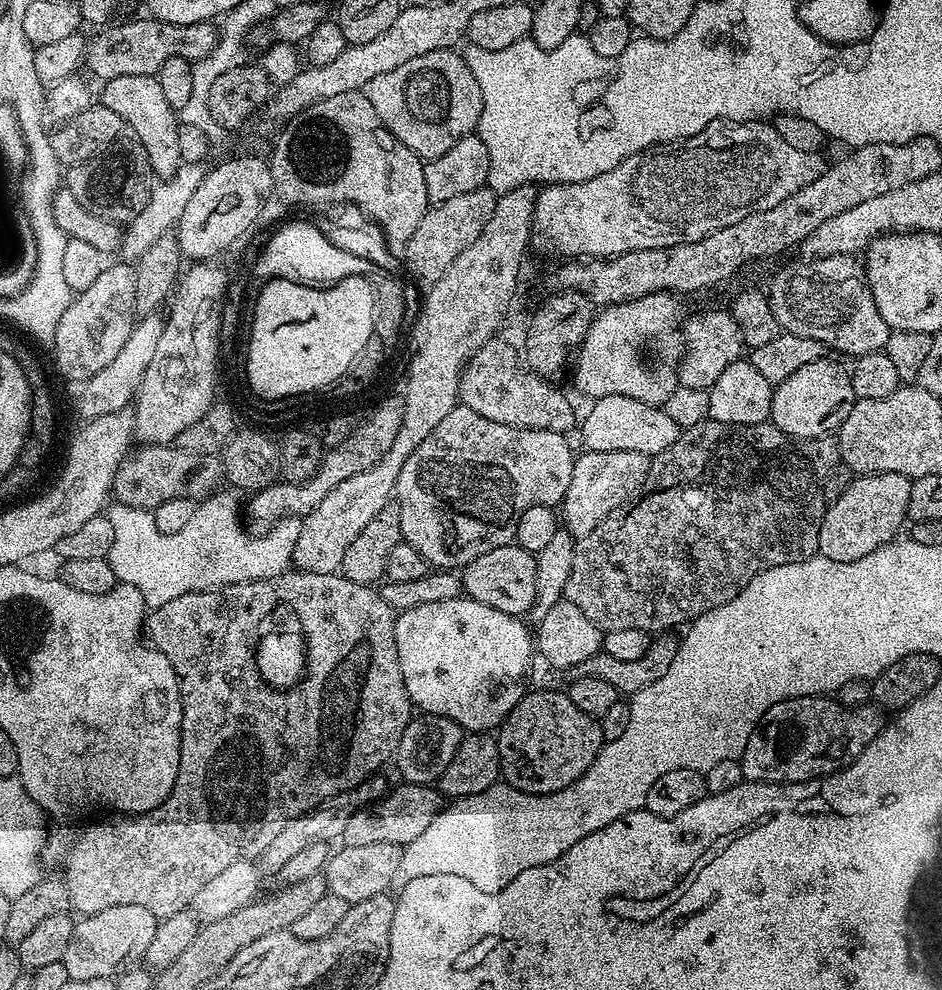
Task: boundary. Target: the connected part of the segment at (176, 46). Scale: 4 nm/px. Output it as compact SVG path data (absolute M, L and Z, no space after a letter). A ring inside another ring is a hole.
M147 18L120 24L117 28L105 27L93 40L86 44L86 68L89 68L100 82L122 78L126 74L155 76L166 58L184 56L193 62L206 58L214 50L218 28L215 23L171 24L165 20Z

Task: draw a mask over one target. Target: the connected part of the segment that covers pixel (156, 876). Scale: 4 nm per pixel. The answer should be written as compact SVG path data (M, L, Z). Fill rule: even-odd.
M285 570L285 571L283 571L283 572L281 572L281 573L280 573L280 575L279 575L279 576L275 576L275 577L274 577L274 578L266 578L266 579L265 579L265 580L251 580L251 581L250 581L250 582L242 582L242 583L241 583L241 584L225 584L225 585L224 585L224 587L222 587L222 588L205 588L205 589L204 589L204 591L202 591L202 592L187 592L187 593L186 593L186 594L182 594L182 598L174 598L174 599L173 599L173 600L171 600L171 601L170 601L170 602L166 602L166 606L158 606L158 607L157 607L157 608L154 608L154 609L151 609L151 611L149 611L149 612L148 612L148 613L147 613L147 616L146 616L146 636L147 636L147 639L148 639L148 640L149 640L149 641L150 641L150 644L151 644L151 647L154 647L154 648L156 648L156 649L157 649L157 650L158 650L158 651L159 651L159 652L161 652L161 654L163 654L163 655L164 655L164 656L167 656L167 657L168 657L168 661L169 661L169 662L170 662L170 666L174 666L174 670L175 670L175 671L176 671L176 676L177 676L177 678L179 678L179 679L180 679L180 698L181 698L181 700L183 700L183 701L184 701L184 709L183 709L183 710L182 710L182 722L181 722L181 723L180 723L180 761L179 761L179 762L178 762L178 774L177 774L177 775L176 775L176 781L175 781L175 782L174 782L174 786L173 786L173 787L172 787L172 792L171 792L171 794L169 794L169 796L168 796L168 797L166 797L166 798L165 798L165 799L164 799L164 801L163 801L163 802L161 802L161 804L159 804L159 805L158 805L158 806L157 806L157 807L156 807L156 808L151 808L151 809L150 809L150 810L149 810L149 812L137 812L137 813L135 813L135 814L116 814L116 815L113 815L113 817L114 817L114 818L113 818L113 820L100 820L100 821L98 821L98 822L97 822L97 824L92 824L92 825L90 825L90 826L89 826L89 828L88 828L88 829L86 829L86 830L85 830L85 832L84 832L84 833L82 833L82 834L81 834L81 836L80 836L80 837L78 837L78 838L77 838L77 840L75 840L75 839L73 839L73 840L72 840L72 841L71 841L71 844L70 844L70 851L69 851L69 852L68 852L68 853L67 853L67 856L66 856L66 859L65 859L65 860L64 860L64 861L63 861L63 864L62 864L62 869L63 869L63 868L64 868L64 873L62 873L62 879L63 879L63 882L64 882L64 885L65 885L65 886L66 886L66 890L70 890L70 902L71 902L71 903L72 903L72 908L73 908L73 909L75 909L75 911L77 911L77 910L78 910L78 911L77 911L77 913L79 913L79 915L80 915L80 916L89 916L89 915L90 915L90 914L98 914L98 910L110 910L110 906L143 906L143 907L144 907L144 909L146 909L146 910L150 910L150 914L154 914L154 915L155 915L155 916L156 916L156 917L157 917L157 918L163 918L163 917L166 917L166 916L173 916L173 915L174 915L174 914L178 914L178 913L179 913L179 912L183 912L183 911L185 911L185 909L187 909L187 908L188 908L188 907L189 907L189 905L191 905L191 904L192 904L192 903L193 903L193 900L194 900L194 897L195 897L195 896L196 896L196 895L197 895L197 894L198 894L198 890L202 890L202 886L206 886L206 882L210 882L210 878L214 878L214 877L216 877L216 875L218 875L218 874L222 874L222 870L226 870L226 866L230 866L230 865L231 865L231 864L233 864L233 863L234 863L234 862L238 862L238 861L239 861L239 860L250 860L250 861L255 861L255 860L256 860L256 859L257 859L257 858L259 858L259 856L261 856L261 855L262 855L262 854L263 854L263 853L264 853L264 851L265 851L265 850L266 850L266 846L270 846L270 842L274 842L274 838L278 838L278 834L279 834L279 832L281 832L281 831L282 831L282 826L286 826L286 822L290 822L290 821L291 821L291 820L293 820L293 819L294 819L294 818L298 818L298 817L299 817L299 816L301 816L301 815L302 815L302 814L306 814L306 813L307 813L307 812L312 812L312 811L313 811L313 810L314 810L314 809L316 809L316 807L318 807L318 806L319 806L319 805L320 805L320 804L324 804L324 803L326 803L326 802L327 802L327 800L329 800L329 799L330 799L330 798L334 798L334 797L335 797L335 796L336 796L336 795L337 795L337 794L339 794L339 792L350 792L350 791L353 791L353 790L356 790L356 789L359 789L359 788L360 788L360 787L361 787L361 786L360 786L360 785L359 785L359 784L360 784L360 783L362 783L362 782L363 782L363 780L364 780L364 779L366 779L366 778L367 778L367 776L372 776L372 775L374 775L374 774L375 774L375 772L376 772L376 771L378 771L378 770L379 770L379 768L380 768L380 767L382 767L382 766L383 766L383 764L384 764L384 763L386 763L386 762L387 762L387 760L388 760L388 763L389 763L389 761L391 761L391 760L392 760L392 759L393 759L393 757L395 757L395 754L396 754L396 747L397 747L397 746L398 746L398 742L399 742L399 741L400 741L400 739L401 739L401 738L402 738L402 730L406 730L406 726L407 726L407 725L408 725L408 723L409 723L409 722L410 722L410 721L412 721L412 720L413 720L413 718L414 718L414 705L413 705L413 702L412 702L412 699L410 699L410 697L408 697L408 691L407 691L407 690L406 690L406 682L405 682L405 681L404 681L404 679L403 679L403 678L402 678L402 666L401 666L401 665L400 665L400 659L399 659L399 658L398 658L398 646L397 646L397 645L396 645L396 618L397 618L397 613L396 613L396 612L395 612L395 611L394 611L394 610L393 610L393 608L392 608L392 607L391 607L391 606L389 606L389 605L388 605L388 604L387 604L387 603L386 603L386 602L385 602L385 601L384 601L384 598L383 598L383 595L381 595L381 593L380 593L380 592L379 592L379 591L377 591L377 589L376 589L376 588L375 588L375 587L372 587L372 586L369 586L369 585L367 585L367 584L359 584L359 583L358 583L358 582L350 582L350 581L349 581L349 580L347 580L347 579L346 579L346 577L345 577L345 576L342 576L342 575L339 575L339 574L337 574L337 573L336 573L336 572L302 572L302 571L299 571L299 570ZM316 588L324 588L324 590L328 590L328 602L332 602L332 604L328 604L328 606L332 606L332 608L330 608L330 610L332 610L332 612L334 612L334 616L340 616L340 620L338 620L338 622L340 622L340 626L342 626L342 628L340 628L340 630L342 630L342 632L344 632L344 634L342 634L342 636L344 636L344 638L342 638L342 642L344 642L344 644L342 644L342 646L346 646L346 662L344 662L344 660L340 660L340 666L338 666L338 668L332 668L332 670L334 670L334 672L332 672L332 676L326 676L326 678L332 678L332 680L322 680L322 678L320 678L320 676L316 676L316 678L314 678L314 668L320 668L320 666L316 666L316 664L318 664L318 662L316 662L316 660L314 660L314 650L312 650L312 644L310 644L310 634L308 634L308 630L306 630L306 626L304 626L304 622L302 622L302 616L300 616L300 614L298 614L298 610L296 610L296 608L294 608L294 606L292 606L292 614L286 614L286 610L288 610L288 606L286 606L286 604L282 604L282 602L314 602L314 600L310 600L310 596L306 596L306 594L316 594L316 592L314 592L314 590L316 590Z

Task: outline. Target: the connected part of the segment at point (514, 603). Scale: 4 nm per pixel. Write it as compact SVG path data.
M516 543L503 544L494 550L486 550L474 562L470 562L462 570L464 592L469 597L494 610L504 611L508 615L524 618L531 613L536 604L536 587L538 586L538 570L536 556L522 550Z

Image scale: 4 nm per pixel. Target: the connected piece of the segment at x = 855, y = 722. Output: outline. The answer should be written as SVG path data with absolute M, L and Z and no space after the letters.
M828 694L799 696L778 702L766 710L754 734L750 734L750 742L746 742L742 757L745 781L802 784L805 780L818 780L831 772L840 772L848 764L854 763L858 754L862 754L862 750L866 750L866 746L870 746L870 742L874 742L876 735L883 730L886 720L880 715L879 707L847 708Z

